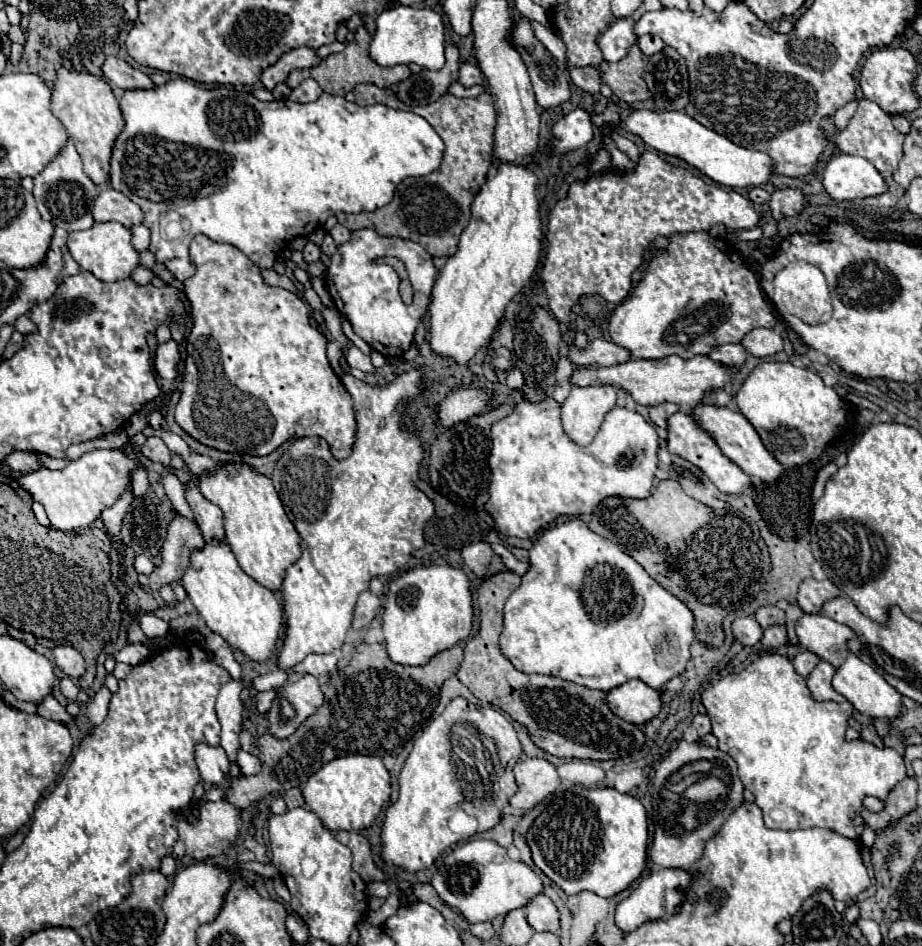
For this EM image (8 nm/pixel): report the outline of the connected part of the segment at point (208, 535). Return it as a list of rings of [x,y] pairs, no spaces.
[[[195,480],[183,482],[183,492],[185,492],[185,500],[189,502],[189,506],[195,514],[195,522],[203,532],[203,538],[205,540],[211,540],[211,538],[225,540],[223,512],[215,504],[211,504],[207,498],[203,498],[197,482]]]

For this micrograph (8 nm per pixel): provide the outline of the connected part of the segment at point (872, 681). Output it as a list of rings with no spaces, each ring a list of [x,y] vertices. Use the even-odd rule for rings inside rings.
[[[849,654],[845,662],[837,668],[833,676],[833,688],[847,698],[847,702],[861,714],[873,716],[873,718],[895,718],[901,708],[901,694],[889,686],[881,674],[877,674],[871,666],[861,662],[855,654]]]

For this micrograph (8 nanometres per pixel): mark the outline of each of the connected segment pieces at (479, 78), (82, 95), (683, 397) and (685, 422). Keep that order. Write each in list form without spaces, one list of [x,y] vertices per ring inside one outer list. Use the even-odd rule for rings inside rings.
[[[471,60],[471,62],[465,62],[463,66],[461,66],[461,70],[459,70],[459,78],[457,78],[457,82],[459,84],[463,84],[465,88],[471,88],[471,86],[477,86],[477,84],[483,84],[483,74],[479,72],[479,68],[477,68],[477,64]]]
[[[61,66],[57,70],[57,76],[55,76],[55,82],[51,88],[51,110],[61,120],[69,138],[73,140],[73,144],[83,160],[85,174],[95,184],[107,184],[111,146],[125,126],[121,108],[119,108],[119,100],[115,98],[111,86],[95,74],[77,72],[77,70],[69,70],[69,68]]]
[[[667,356],[661,360],[627,360],[619,366],[599,366],[599,368],[577,368],[569,376],[573,386],[599,386],[609,384],[629,392],[635,404],[653,406],[661,402],[673,402],[681,408],[693,408],[701,402],[705,390],[723,388],[723,384],[731,378],[731,370],[713,362],[707,356],[695,356],[691,360],[683,360],[679,356]]]
[[[681,410],[673,416],[667,418],[667,450],[675,456],[685,458],[687,462],[691,462],[693,466],[697,466],[699,470],[703,470],[703,474],[721,490],[727,494],[741,494],[743,488],[751,488],[751,478],[737,466],[733,464],[729,458],[725,458],[721,454],[721,450],[717,448],[717,444],[711,440],[709,434],[705,434],[697,422],[693,422],[693,418],[689,416],[687,410]]]

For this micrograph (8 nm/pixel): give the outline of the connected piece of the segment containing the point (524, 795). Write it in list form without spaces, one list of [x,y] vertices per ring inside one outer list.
[[[523,758],[513,768],[517,780],[517,794],[509,798],[509,804],[519,810],[529,810],[545,796],[553,794],[559,786],[559,776],[555,766],[541,758]]]

